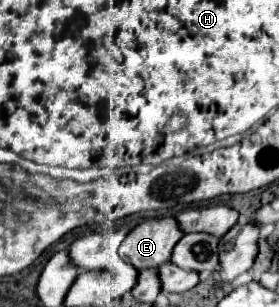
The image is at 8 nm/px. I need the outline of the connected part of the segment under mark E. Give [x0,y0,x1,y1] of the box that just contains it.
[118,218,182,270]

